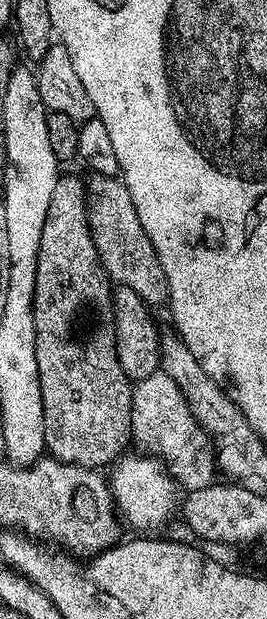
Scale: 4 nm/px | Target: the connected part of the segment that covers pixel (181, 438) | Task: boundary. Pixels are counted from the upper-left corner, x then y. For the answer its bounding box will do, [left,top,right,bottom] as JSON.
[130,370,217,493]

